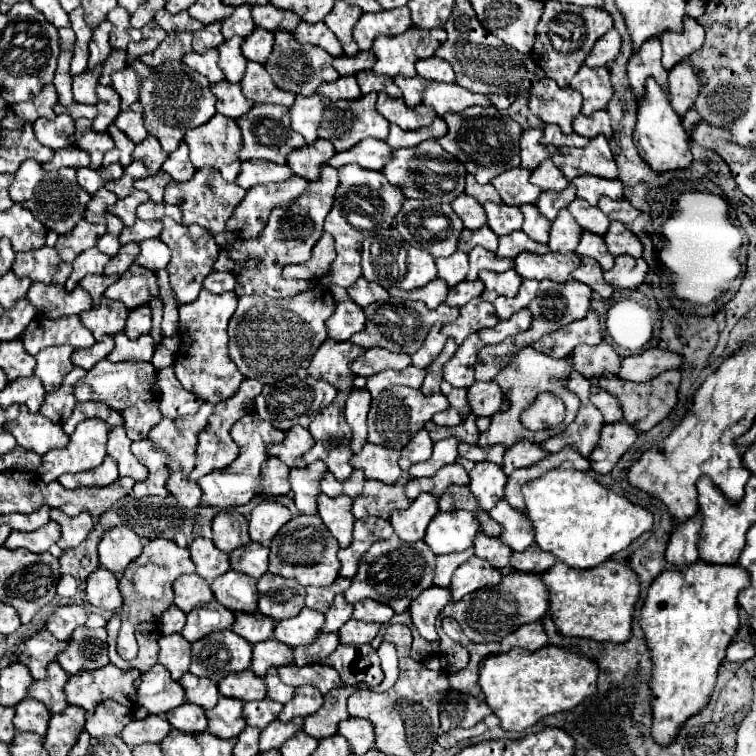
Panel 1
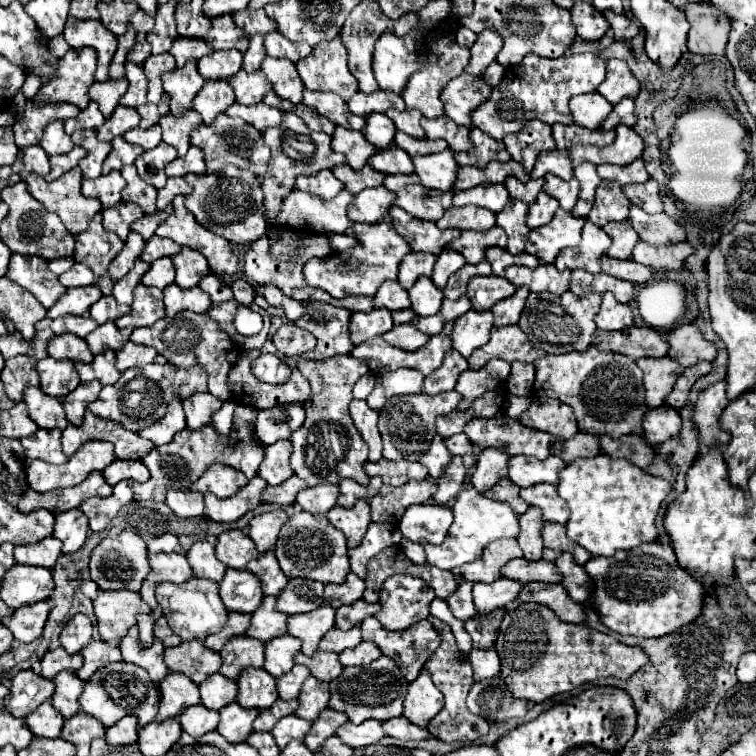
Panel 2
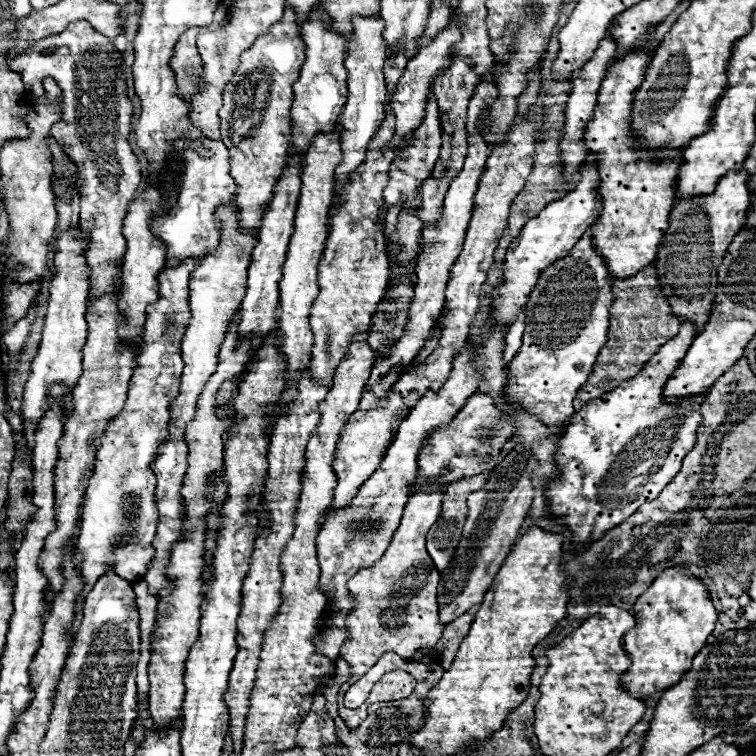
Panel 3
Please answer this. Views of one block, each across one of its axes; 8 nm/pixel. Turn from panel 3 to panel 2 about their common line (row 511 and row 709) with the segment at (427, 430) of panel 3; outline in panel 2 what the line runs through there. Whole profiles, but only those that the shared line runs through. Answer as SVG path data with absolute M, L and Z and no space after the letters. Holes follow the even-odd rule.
M380 656L368 666L344 668L344 672L330 682L332 698L328 706L346 712L348 720L354 724L360 724L368 718L376 718L384 722L388 718L402 716L402 702L406 698L406 690L408 690L408 680L404 680L398 666L386 656ZM346 674L354 674L354 676L346 676Z

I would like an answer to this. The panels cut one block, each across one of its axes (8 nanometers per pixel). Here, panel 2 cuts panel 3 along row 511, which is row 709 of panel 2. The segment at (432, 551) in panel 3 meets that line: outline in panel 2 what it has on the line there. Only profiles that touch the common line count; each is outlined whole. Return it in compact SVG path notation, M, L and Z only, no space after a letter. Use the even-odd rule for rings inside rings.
M428 618L432 622L432 626L442 634L442 644L440 648L434 652L434 656L428 660L428 664L424 664L424 668L428 668L428 672L432 674L432 680L436 684L436 688L444 694L444 708L438 712L438 716L434 716L428 724L428 730L432 736L444 740L444 742L454 742L454 740L476 740L484 734L488 734L490 726L486 720L474 716L468 708L466 708L466 696L470 692L470 686L474 684L474 676L472 676L472 666L468 664L466 654L458 652L456 646L456 638L450 632L450 626L446 626L444 622L440 622L438 618Z

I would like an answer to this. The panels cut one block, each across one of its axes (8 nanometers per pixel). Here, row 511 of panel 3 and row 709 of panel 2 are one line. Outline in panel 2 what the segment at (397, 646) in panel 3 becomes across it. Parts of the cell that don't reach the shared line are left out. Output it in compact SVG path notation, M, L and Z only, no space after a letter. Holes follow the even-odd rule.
M424 668L420 676L410 682L406 700L404 700L404 716L418 724L426 726L444 706L444 696L440 696L440 690L434 686L430 672Z

